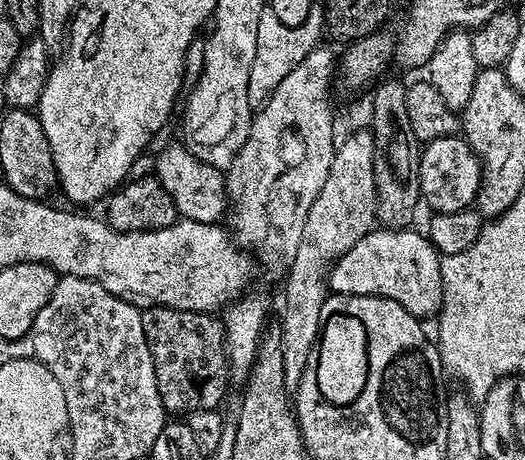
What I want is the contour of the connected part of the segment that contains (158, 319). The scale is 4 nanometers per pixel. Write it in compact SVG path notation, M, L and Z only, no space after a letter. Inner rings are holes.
M150 306L142 311L142 315L163 409L171 416L186 416L195 410L220 409L219 401L227 390L229 379L222 321L211 312L164 306Z

